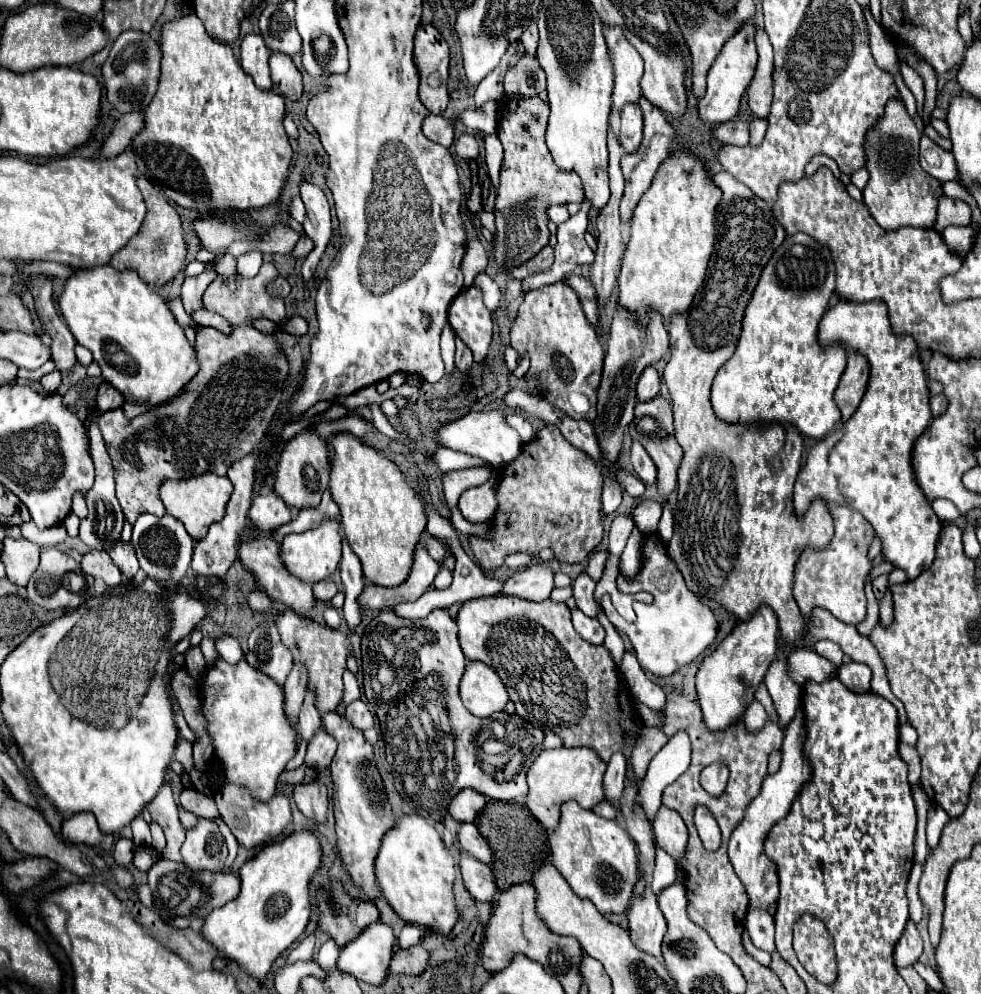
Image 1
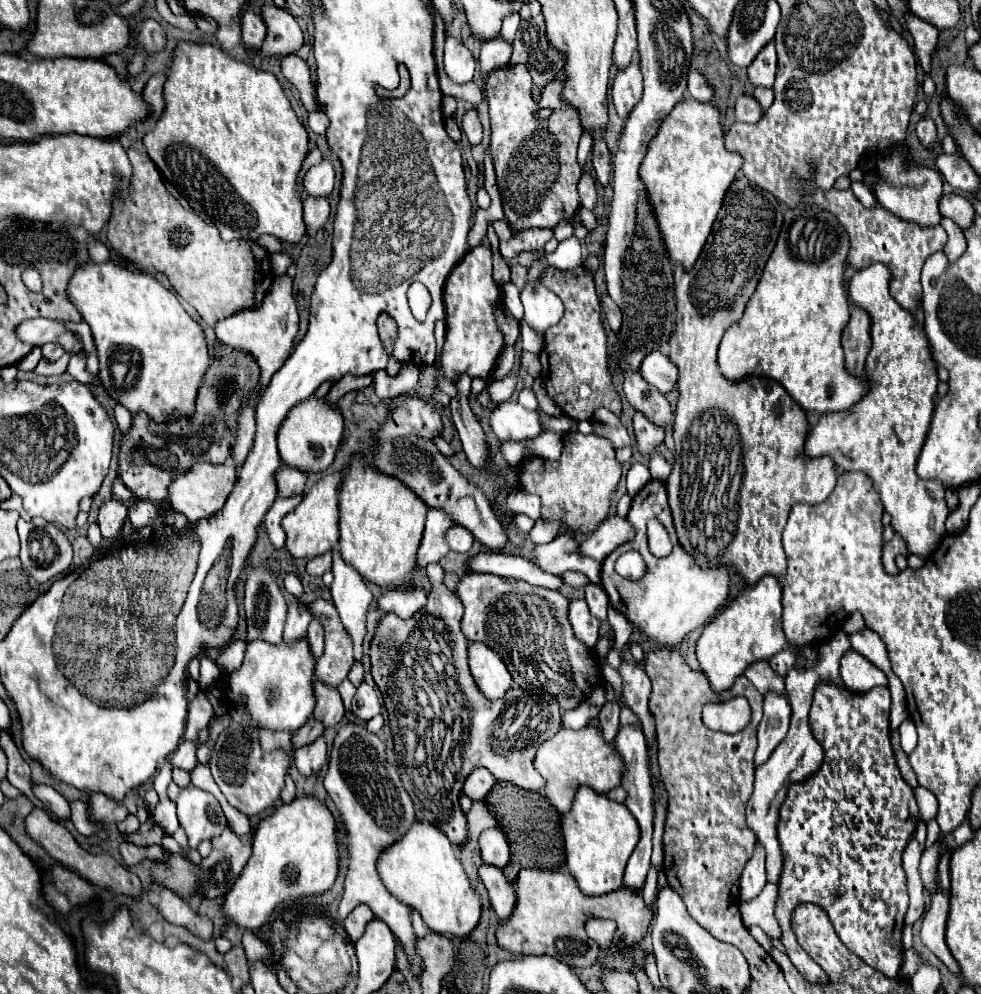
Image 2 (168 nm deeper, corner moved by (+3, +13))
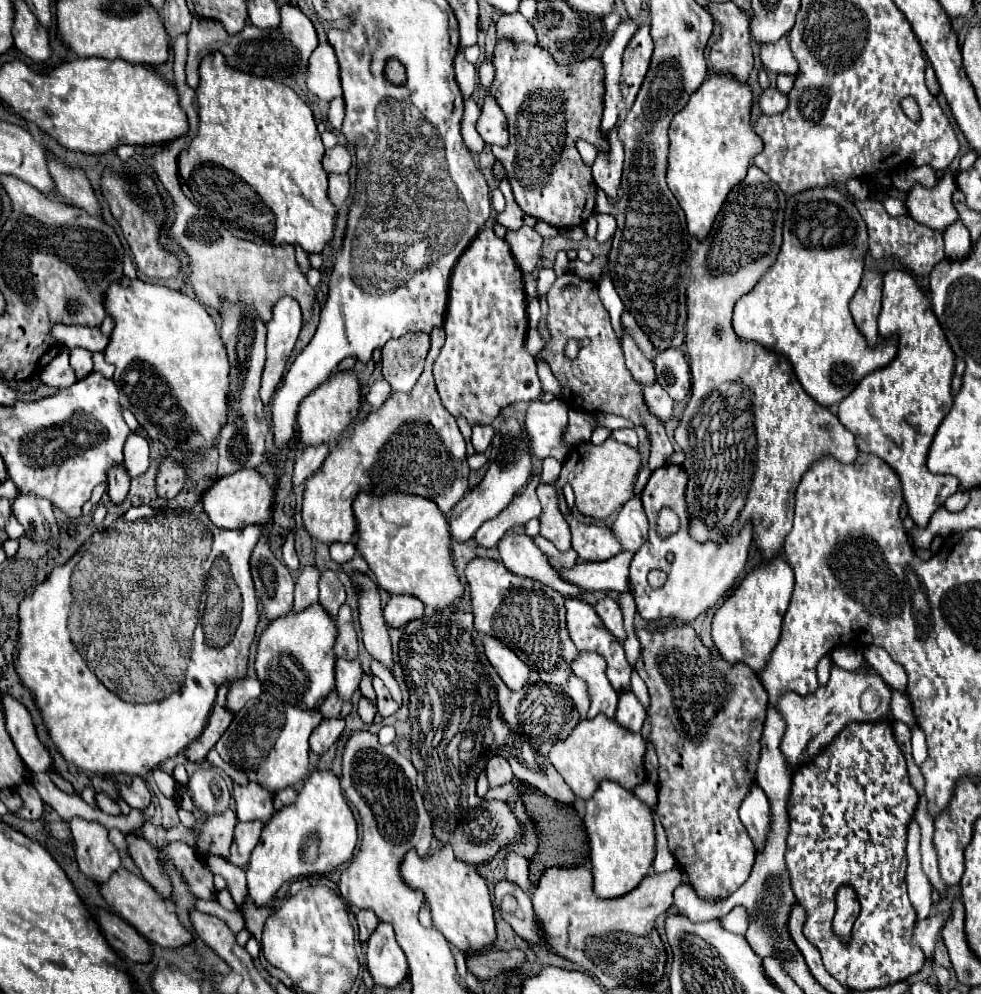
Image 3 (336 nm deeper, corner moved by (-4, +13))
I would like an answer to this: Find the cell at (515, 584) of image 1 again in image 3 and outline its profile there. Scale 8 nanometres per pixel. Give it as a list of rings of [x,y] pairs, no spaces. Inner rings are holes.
[[[569,516],[567,520],[573,534],[571,546],[577,552],[581,562],[599,562],[621,552],[621,546],[617,544],[617,540],[613,538],[607,526],[583,524],[573,516]]]

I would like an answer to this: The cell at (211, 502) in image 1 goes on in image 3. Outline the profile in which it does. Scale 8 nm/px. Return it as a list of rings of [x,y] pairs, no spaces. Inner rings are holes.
[[[239,470],[235,474],[217,478],[201,494],[203,510],[209,520],[219,528],[245,528],[247,524],[265,524],[269,520],[273,490],[257,470]]]

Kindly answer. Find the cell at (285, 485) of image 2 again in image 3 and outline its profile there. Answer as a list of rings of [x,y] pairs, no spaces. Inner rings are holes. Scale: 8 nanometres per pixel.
[[[309,446],[303,448],[301,456],[295,460],[295,472],[293,472],[293,486],[305,484],[307,478],[311,478],[325,462],[329,454],[329,446]]]

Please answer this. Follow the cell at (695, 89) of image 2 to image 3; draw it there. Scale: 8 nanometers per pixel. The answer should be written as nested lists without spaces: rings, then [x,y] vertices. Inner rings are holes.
[[[725,2],[719,6],[707,4],[705,8],[711,12],[713,20],[721,26],[721,40],[717,44],[713,44],[713,48],[709,52],[709,64],[711,64],[709,74],[729,74],[737,82],[745,82],[753,70],[753,52],[751,52],[747,14],[743,10],[739,10],[739,6],[735,6],[733,2]]]

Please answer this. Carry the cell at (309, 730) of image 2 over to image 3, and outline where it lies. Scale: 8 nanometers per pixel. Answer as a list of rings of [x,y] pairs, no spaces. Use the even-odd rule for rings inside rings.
[[[331,692],[325,702],[319,706],[319,712],[323,716],[323,720],[331,720],[331,718],[345,718],[351,710],[351,704],[349,702],[341,702],[337,698],[335,692]]]

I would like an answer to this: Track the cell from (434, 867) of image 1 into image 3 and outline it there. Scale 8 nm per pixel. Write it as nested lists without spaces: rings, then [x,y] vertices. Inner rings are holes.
[[[439,846],[427,858],[419,858],[417,850],[409,850],[401,862],[401,878],[407,886],[421,890],[431,906],[433,926],[461,952],[481,952],[495,940],[493,906],[485,880],[475,866],[455,858],[449,846]]]

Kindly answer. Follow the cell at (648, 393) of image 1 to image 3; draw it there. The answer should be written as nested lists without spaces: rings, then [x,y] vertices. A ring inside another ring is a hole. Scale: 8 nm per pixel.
[[[667,348],[655,356],[653,364],[655,364],[657,382],[665,388],[665,392],[675,402],[685,400],[691,390],[691,374],[689,374],[687,356],[681,350]]]

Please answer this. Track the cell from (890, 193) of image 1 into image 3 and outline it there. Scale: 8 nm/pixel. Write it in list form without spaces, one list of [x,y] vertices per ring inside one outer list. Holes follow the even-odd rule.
[[[943,176],[937,186],[925,188],[921,184],[915,184],[907,192],[907,214],[915,218],[915,222],[935,228],[935,230],[945,230],[949,224],[953,224],[959,216],[957,210],[951,204],[951,196],[957,190],[955,186],[955,176]]]

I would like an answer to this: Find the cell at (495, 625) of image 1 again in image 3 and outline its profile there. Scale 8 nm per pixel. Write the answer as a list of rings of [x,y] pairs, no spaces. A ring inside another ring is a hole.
[[[489,558],[471,560],[465,568],[465,578],[471,588],[475,630],[509,646],[543,682],[565,688],[571,676],[571,662],[579,656],[565,622],[565,596],[543,586],[543,582],[511,574],[501,562]]]

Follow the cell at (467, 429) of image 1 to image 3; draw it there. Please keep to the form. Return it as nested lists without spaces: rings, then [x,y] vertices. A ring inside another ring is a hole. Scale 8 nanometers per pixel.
[[[553,398],[547,404],[541,400],[533,400],[529,404],[523,426],[529,436],[531,454],[535,458],[543,460],[547,456],[553,456],[559,462],[567,458],[569,446],[565,446],[561,440],[563,428],[567,426],[567,412],[569,406],[559,398]]]

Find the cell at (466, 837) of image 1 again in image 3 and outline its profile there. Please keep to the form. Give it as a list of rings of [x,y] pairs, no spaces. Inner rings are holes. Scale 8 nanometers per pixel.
[[[507,852],[503,864],[505,864],[505,876],[507,876],[507,880],[511,880],[517,886],[521,886],[523,890],[531,892],[533,886],[531,886],[529,878],[527,878],[527,860],[523,856],[515,854],[515,852]]]

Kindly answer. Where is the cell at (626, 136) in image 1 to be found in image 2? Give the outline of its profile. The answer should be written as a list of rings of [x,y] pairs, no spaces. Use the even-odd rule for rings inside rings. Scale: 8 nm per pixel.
[[[638,54],[632,58],[632,62],[620,70],[612,80],[612,102],[622,120],[628,118],[632,112],[632,106],[640,100],[642,94],[642,74],[640,74],[640,58]]]

